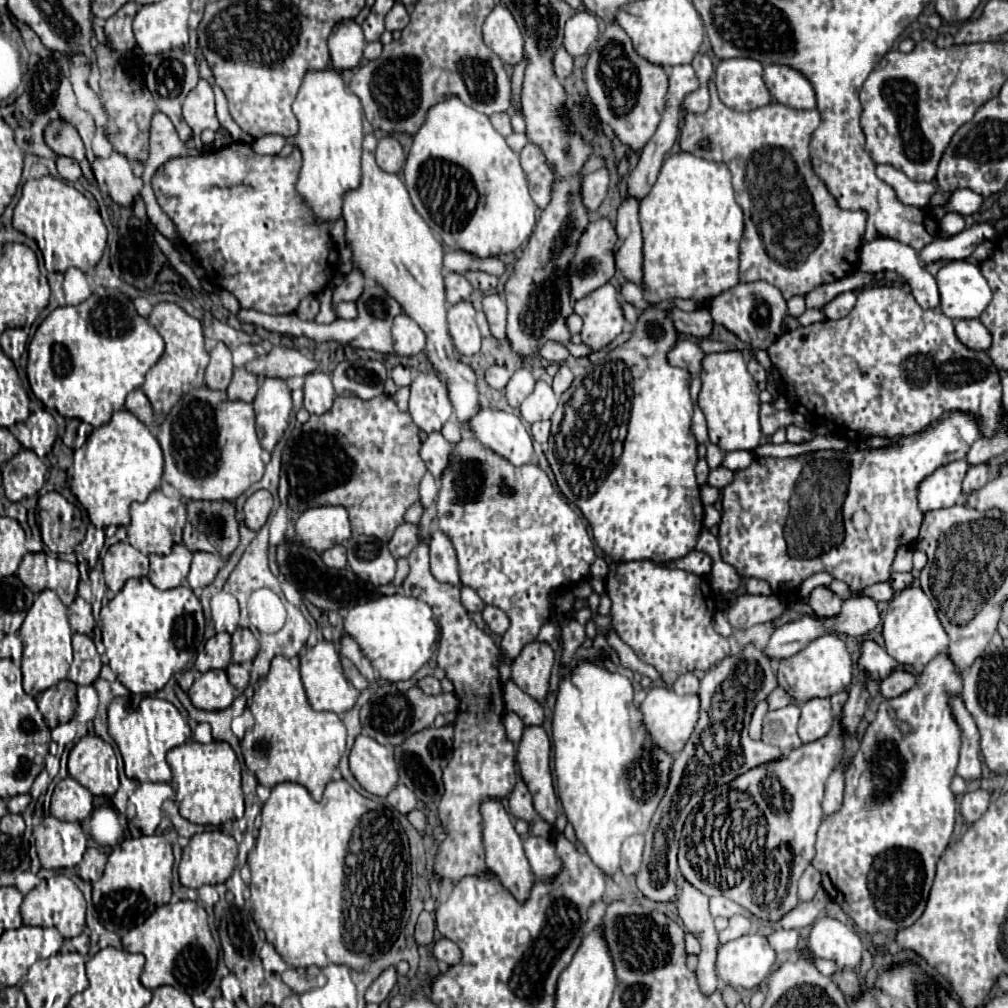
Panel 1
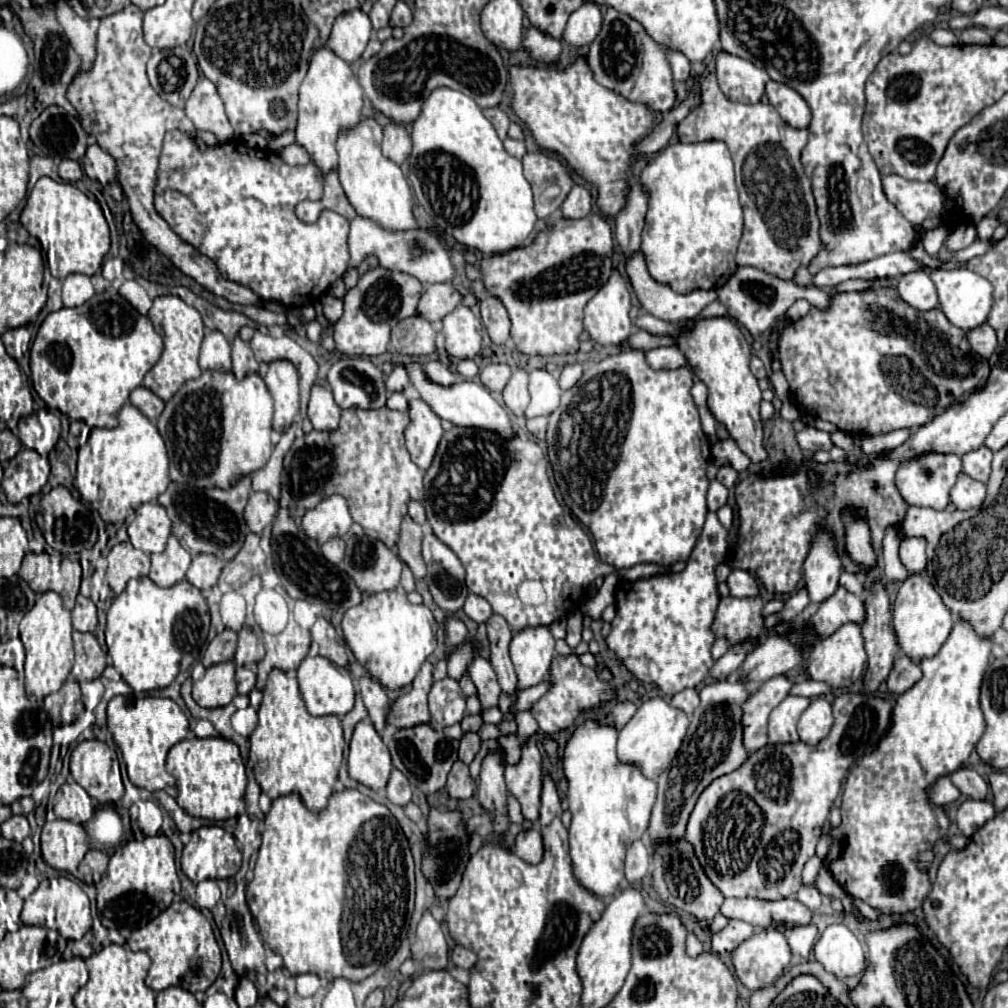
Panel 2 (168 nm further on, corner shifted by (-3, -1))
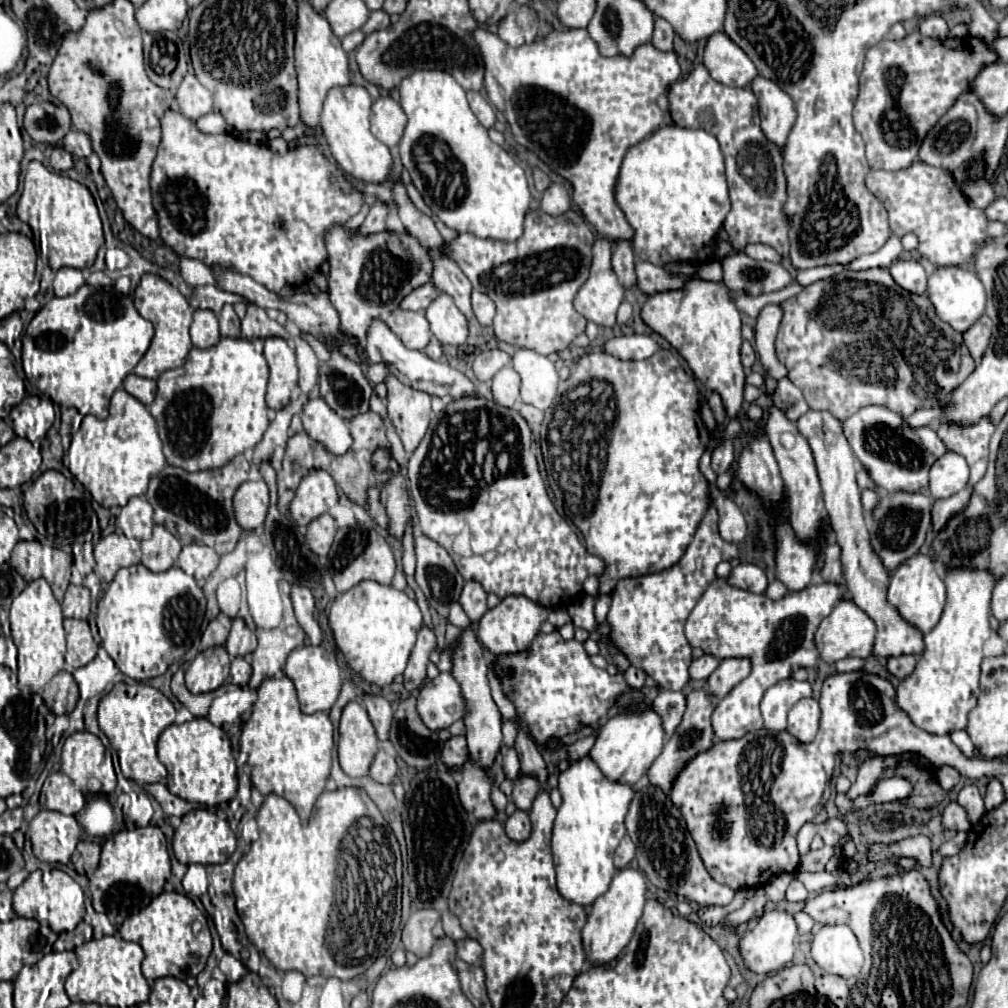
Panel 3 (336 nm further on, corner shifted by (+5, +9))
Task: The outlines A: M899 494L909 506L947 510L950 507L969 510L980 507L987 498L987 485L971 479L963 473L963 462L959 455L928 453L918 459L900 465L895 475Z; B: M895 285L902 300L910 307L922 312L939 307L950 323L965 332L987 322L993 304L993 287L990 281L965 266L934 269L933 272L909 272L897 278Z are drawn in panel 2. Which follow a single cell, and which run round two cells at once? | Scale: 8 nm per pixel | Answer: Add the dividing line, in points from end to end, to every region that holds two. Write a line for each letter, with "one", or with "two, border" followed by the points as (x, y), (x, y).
A: two, border (962, 472), (950, 489), (949, 497), (952, 506)
B: two, border (929, 272), (928, 275), (936, 289), (939, 306)

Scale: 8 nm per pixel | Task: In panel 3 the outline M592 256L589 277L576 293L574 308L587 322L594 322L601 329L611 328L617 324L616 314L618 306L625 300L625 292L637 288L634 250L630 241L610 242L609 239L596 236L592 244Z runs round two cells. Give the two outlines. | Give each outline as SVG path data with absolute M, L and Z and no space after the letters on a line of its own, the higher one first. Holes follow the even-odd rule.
M596 236L595 243L592 244L592 262L590 265L590 273L586 282L580 287L573 301L574 308L580 313L587 322L594 322L601 329L611 328L616 323L618 306L625 300L626 290L622 288L622 284L618 282L618 277L613 271L612 258L613 242L609 239Z
M630 241L613 242L611 264L618 282L626 291L637 288L635 255Z

